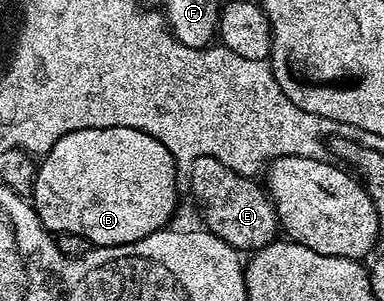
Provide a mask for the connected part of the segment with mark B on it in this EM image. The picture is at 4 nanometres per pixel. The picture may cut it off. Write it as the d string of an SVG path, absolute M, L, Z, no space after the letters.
M109 127L108 129L82 129L73 131L61 139L57 139L54 147L38 162L35 171L35 188L33 190L33 204L35 214L41 219L41 223L47 228L47 232L56 235L58 233L72 233L91 241L92 246L100 245L128 245L137 239L145 239L151 233L164 228L167 221L175 213L175 189L177 190L177 170L171 153L153 135L145 131L137 131L129 127Z

